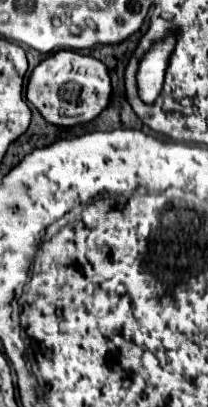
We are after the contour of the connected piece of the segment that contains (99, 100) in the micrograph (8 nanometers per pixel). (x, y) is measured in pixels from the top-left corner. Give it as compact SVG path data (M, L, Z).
M60 49L48 59L44 59L30 75L26 97L42 113L42 117L60 127L72 127L78 123L88 123L98 117L110 103L112 83L108 67L90 55L80 55L70 49Z

